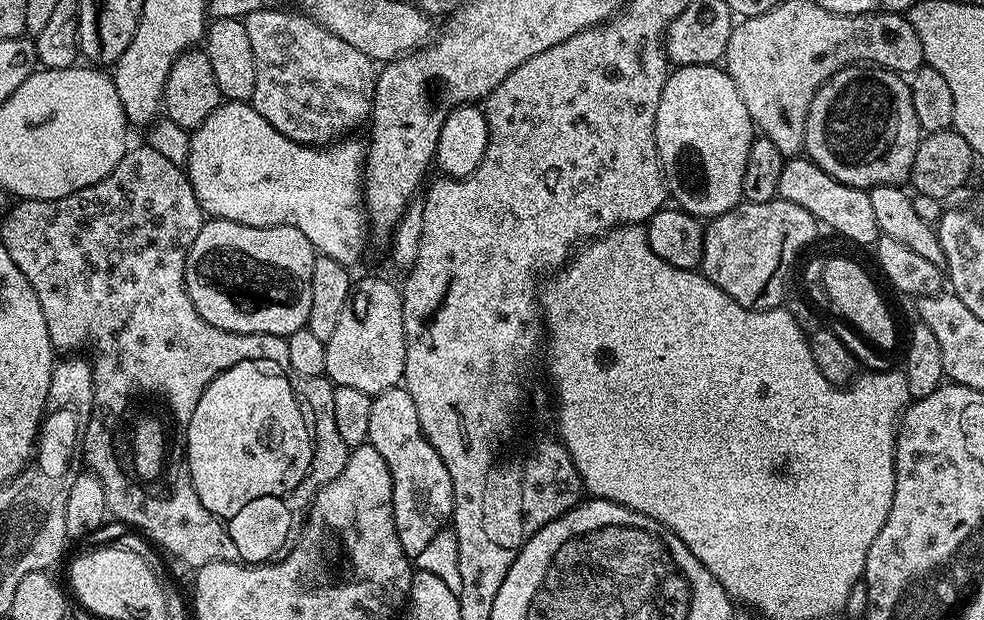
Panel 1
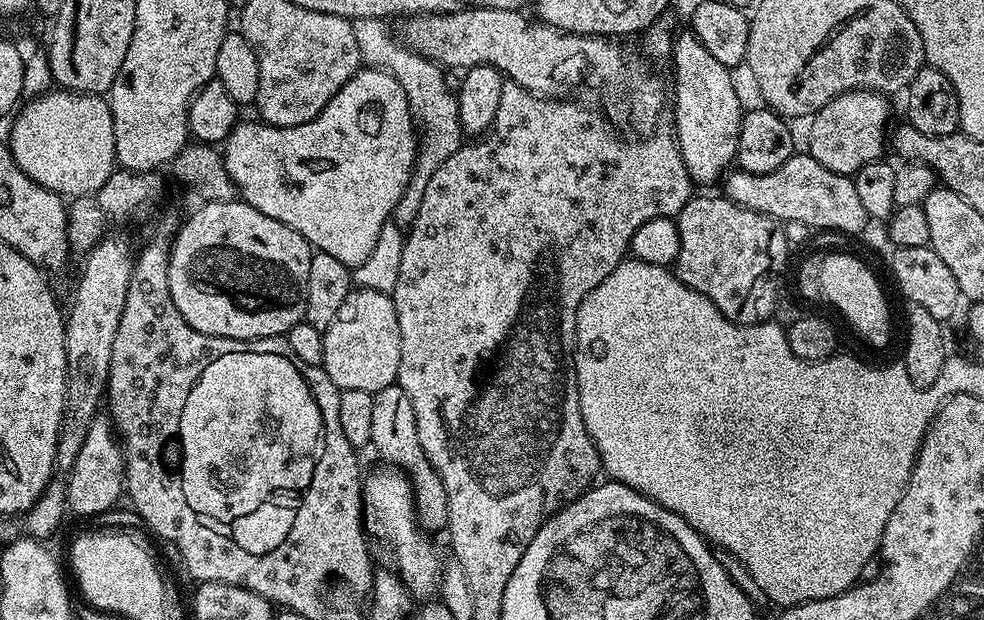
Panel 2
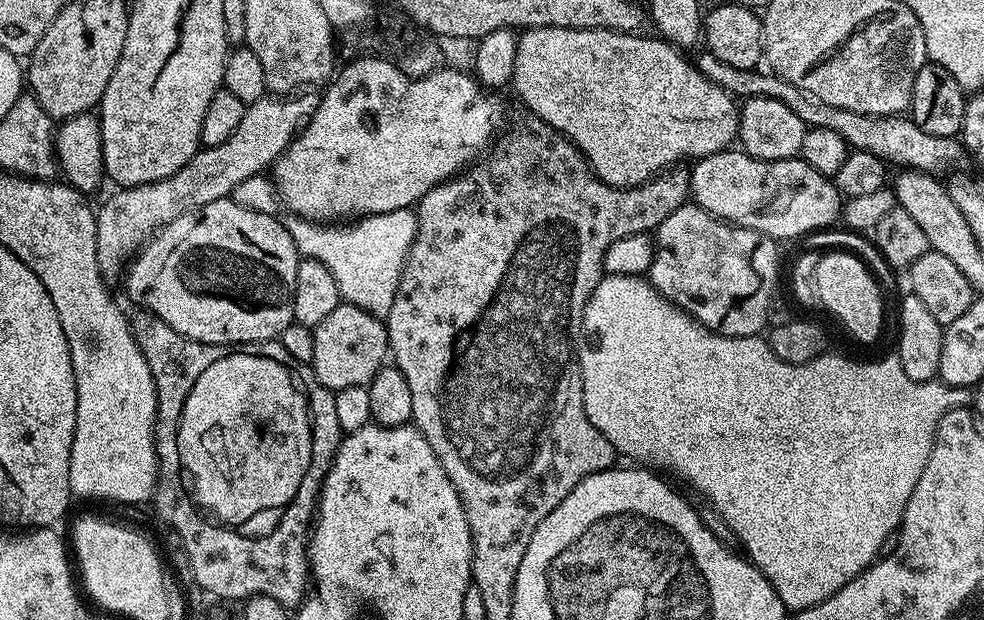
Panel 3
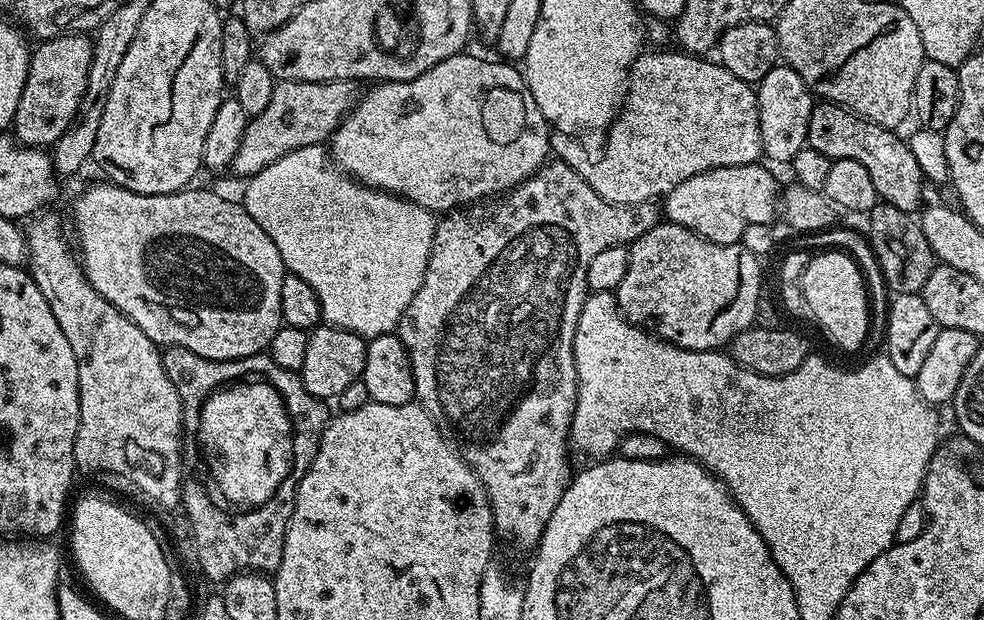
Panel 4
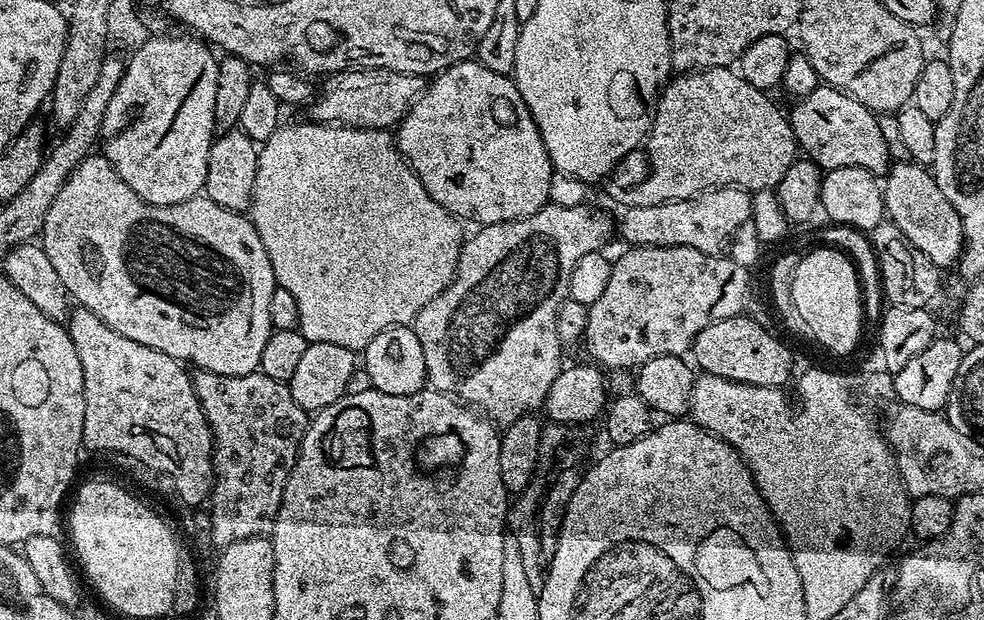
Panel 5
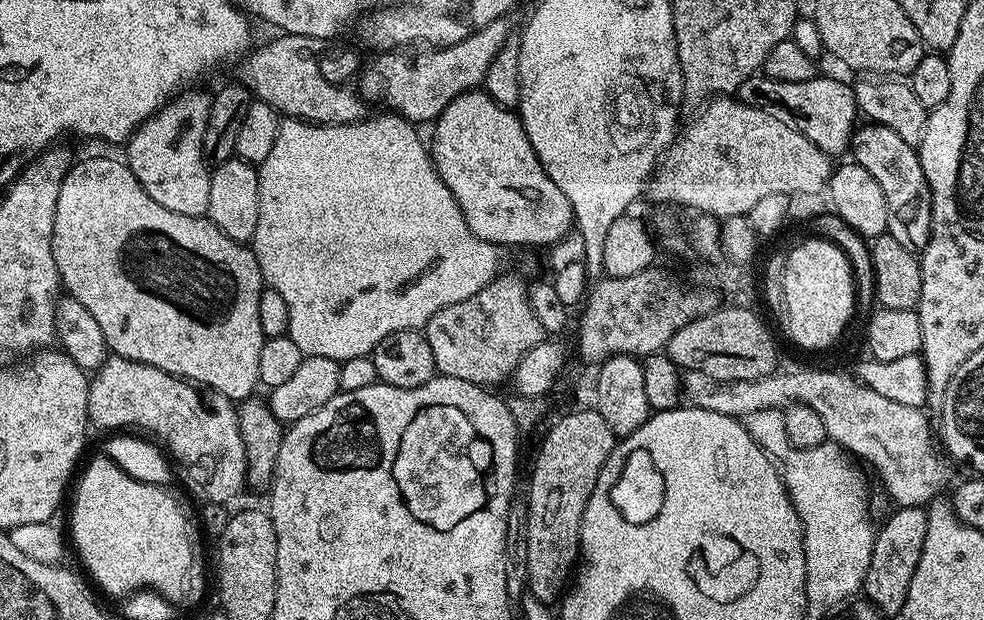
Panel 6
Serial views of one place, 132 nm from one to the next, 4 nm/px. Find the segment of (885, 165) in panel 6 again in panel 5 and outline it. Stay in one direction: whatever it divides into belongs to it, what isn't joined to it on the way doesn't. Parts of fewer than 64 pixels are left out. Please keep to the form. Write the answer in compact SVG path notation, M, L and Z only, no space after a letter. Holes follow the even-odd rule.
M912 160L896 161L889 167L883 183L887 217L902 234L922 251L937 268L947 270L959 261L964 248L964 231L958 212L939 189L929 169Z

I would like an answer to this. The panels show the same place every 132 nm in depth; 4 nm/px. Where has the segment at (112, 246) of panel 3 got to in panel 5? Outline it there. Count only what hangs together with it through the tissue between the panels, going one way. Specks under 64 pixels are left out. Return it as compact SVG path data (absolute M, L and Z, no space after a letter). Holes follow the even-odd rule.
M349 68L346 72L333 72L325 80L328 81L320 97L318 92L311 101L311 119L322 124L343 124L346 128L395 129L426 87L425 77L381 68Z

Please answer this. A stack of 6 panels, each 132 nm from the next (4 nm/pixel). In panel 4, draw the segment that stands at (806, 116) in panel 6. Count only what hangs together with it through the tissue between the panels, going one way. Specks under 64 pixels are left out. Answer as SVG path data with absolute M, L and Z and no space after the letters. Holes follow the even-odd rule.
M820 102L810 114L807 147L818 150L818 154L829 160L857 160L866 166L870 178L874 182L877 197L890 206L898 206L898 210L915 213L921 207L920 199L924 196L926 181L922 174L922 166L918 166L914 154L910 154L910 146L903 135L891 128L883 128L870 122L864 116L857 116L848 108L838 104Z

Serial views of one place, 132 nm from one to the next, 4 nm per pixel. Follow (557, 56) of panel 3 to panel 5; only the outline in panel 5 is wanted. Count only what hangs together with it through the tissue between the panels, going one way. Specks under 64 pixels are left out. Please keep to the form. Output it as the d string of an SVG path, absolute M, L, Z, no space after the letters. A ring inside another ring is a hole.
M706 68L695 72L676 74L669 79L668 83L660 89L660 95L654 105L652 113L652 126L648 130L646 137L646 149L648 148L648 177L641 184L633 186L629 192L624 192L620 196L621 205L633 208L634 206L658 206L662 202L671 200L681 200L696 196L699 192L709 192L711 188L743 188L749 193L757 192L763 188L775 189L776 185L782 182L782 174L790 170L792 163L798 159L798 145L796 136L792 133L791 119L771 100L769 93L763 88L750 86L740 77L739 71L727 68Z

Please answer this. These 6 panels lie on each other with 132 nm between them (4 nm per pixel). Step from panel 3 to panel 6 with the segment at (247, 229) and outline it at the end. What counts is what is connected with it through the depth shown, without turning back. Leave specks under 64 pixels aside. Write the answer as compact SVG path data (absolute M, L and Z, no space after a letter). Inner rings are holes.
M88 156L85 160L77 159L62 182L62 190L58 190L58 206L54 210L54 234L52 235L54 250L54 266L58 266L60 283L63 291L72 296L98 322L102 334L108 343L109 353L130 358L134 362L142 362L146 366L154 366L158 370L166 370L166 374L181 376L197 386L205 389L213 388L213 393L227 396L233 402L243 402L253 395L258 388L258 357L264 345L262 322L258 322L258 298L265 288L264 275L258 266L258 258L247 243L226 238L218 226L204 216L187 216L174 214L174 210L166 210L166 206L158 206L150 194L134 178L123 159L115 160L112 156Z

